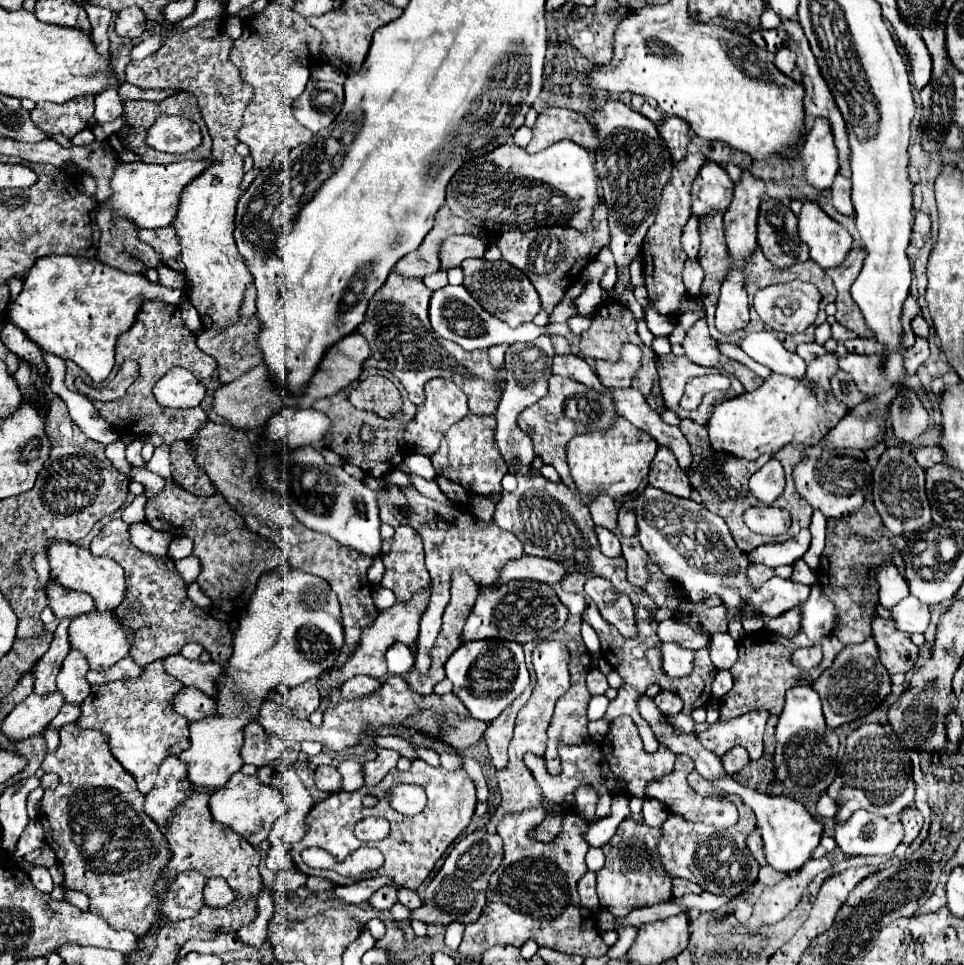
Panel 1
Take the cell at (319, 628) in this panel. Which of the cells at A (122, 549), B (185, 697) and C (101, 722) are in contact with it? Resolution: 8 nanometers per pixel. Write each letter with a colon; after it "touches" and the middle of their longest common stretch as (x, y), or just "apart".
A: touches (232, 638)
B: touches (210, 716)
C: touches (188, 737)

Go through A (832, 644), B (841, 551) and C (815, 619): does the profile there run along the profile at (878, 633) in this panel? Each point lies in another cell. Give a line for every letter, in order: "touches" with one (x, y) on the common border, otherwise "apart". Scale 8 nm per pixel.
A: apart
B: touches (871, 625)
C: apart

